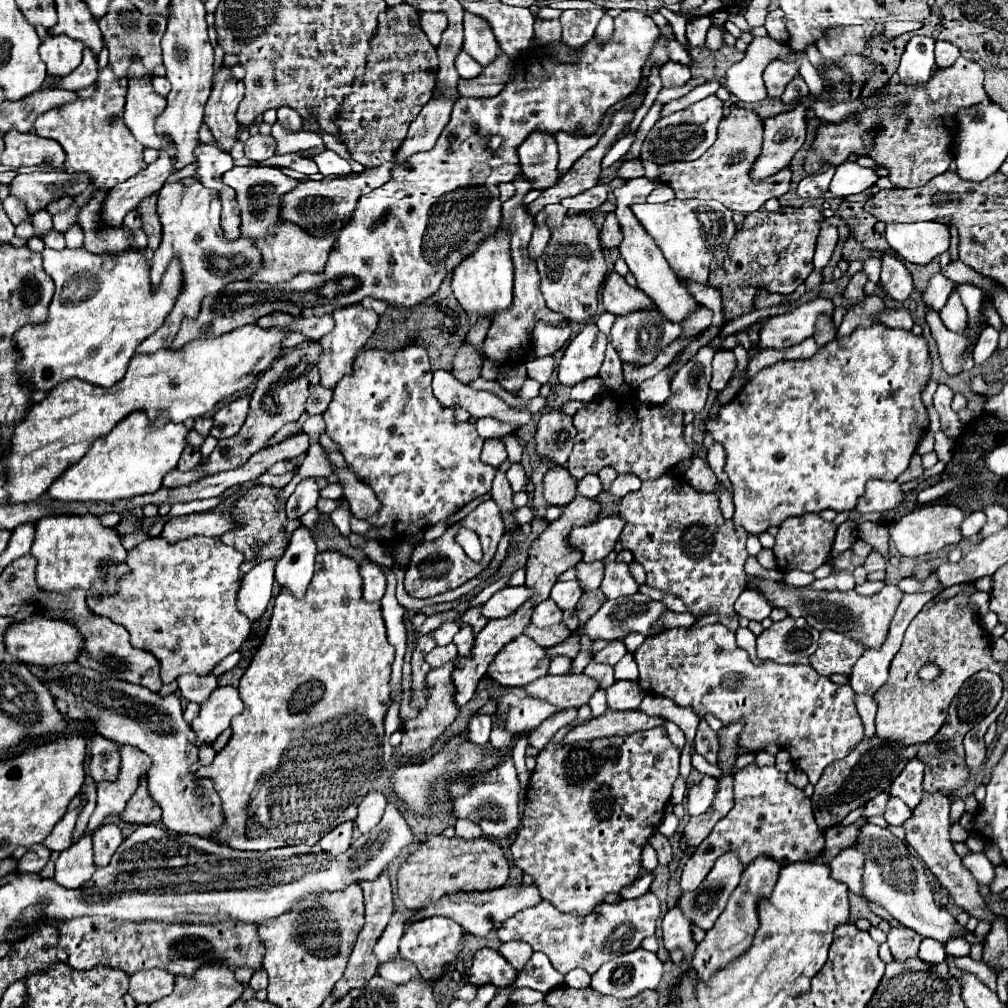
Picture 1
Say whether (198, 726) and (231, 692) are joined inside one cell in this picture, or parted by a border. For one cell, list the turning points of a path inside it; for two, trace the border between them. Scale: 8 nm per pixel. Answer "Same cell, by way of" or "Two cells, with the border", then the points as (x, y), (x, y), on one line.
Same cell, by way of (222, 697)

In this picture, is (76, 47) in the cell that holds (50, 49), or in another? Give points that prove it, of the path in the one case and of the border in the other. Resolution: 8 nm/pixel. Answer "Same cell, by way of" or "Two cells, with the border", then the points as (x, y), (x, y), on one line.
Same cell, by way of (55, 41)

